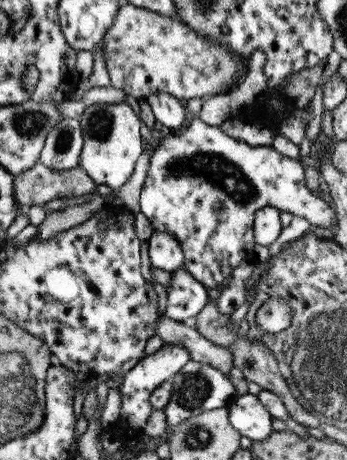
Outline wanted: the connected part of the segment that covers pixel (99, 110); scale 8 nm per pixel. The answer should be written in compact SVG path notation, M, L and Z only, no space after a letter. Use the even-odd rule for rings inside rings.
M125 100L121 103L95 103L85 108L77 118L83 133L83 148L79 156L79 166L96 182L111 189L120 189L135 168L135 162L141 156L143 138L141 124L131 106Z

